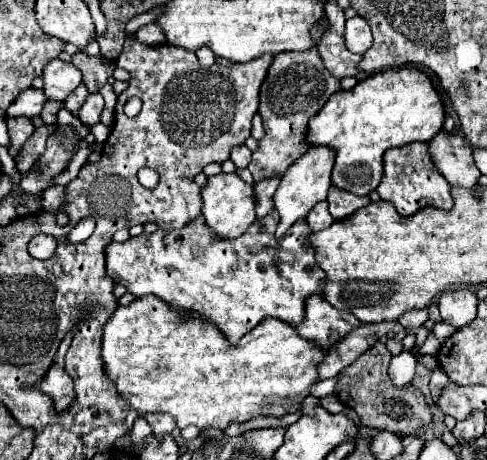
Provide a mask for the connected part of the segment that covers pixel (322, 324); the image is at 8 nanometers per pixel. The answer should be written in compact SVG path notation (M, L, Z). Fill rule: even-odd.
M319 295L307 299L305 321L297 329L297 333L303 339L313 341L317 347L333 349L335 343L331 343L331 333L337 333L339 339L343 341L351 331L353 331L351 313L337 311L325 299L319 299Z

